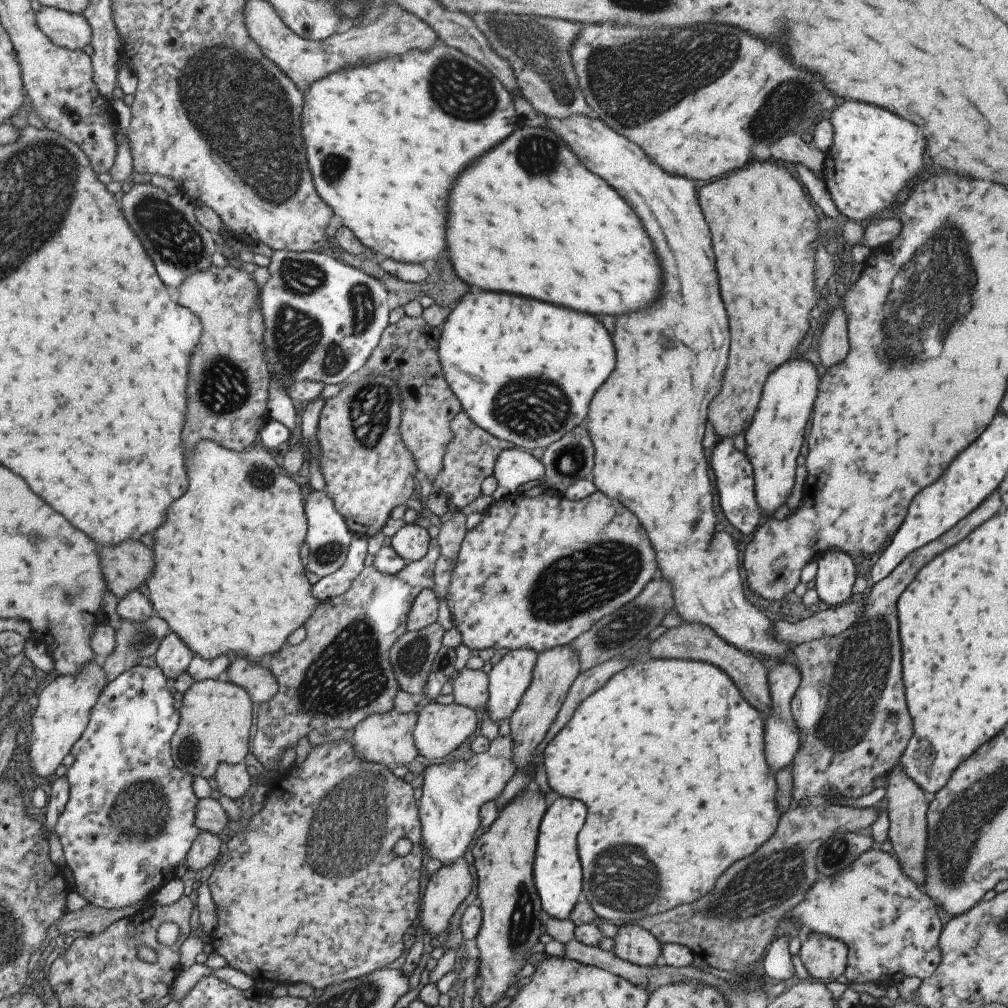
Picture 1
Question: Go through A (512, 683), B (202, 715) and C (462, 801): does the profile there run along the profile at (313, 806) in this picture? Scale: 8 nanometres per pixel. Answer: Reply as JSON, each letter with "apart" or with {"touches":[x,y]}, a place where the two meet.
{"A":"apart","B":"apart","C":{"touches":[419,825]}}

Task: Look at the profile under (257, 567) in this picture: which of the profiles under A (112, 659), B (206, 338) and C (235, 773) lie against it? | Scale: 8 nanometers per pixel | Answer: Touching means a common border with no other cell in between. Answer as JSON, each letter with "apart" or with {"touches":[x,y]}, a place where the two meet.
{"A":{"touches":[162,619]},"B":{"touches":[219,444]},"C":"apart"}

